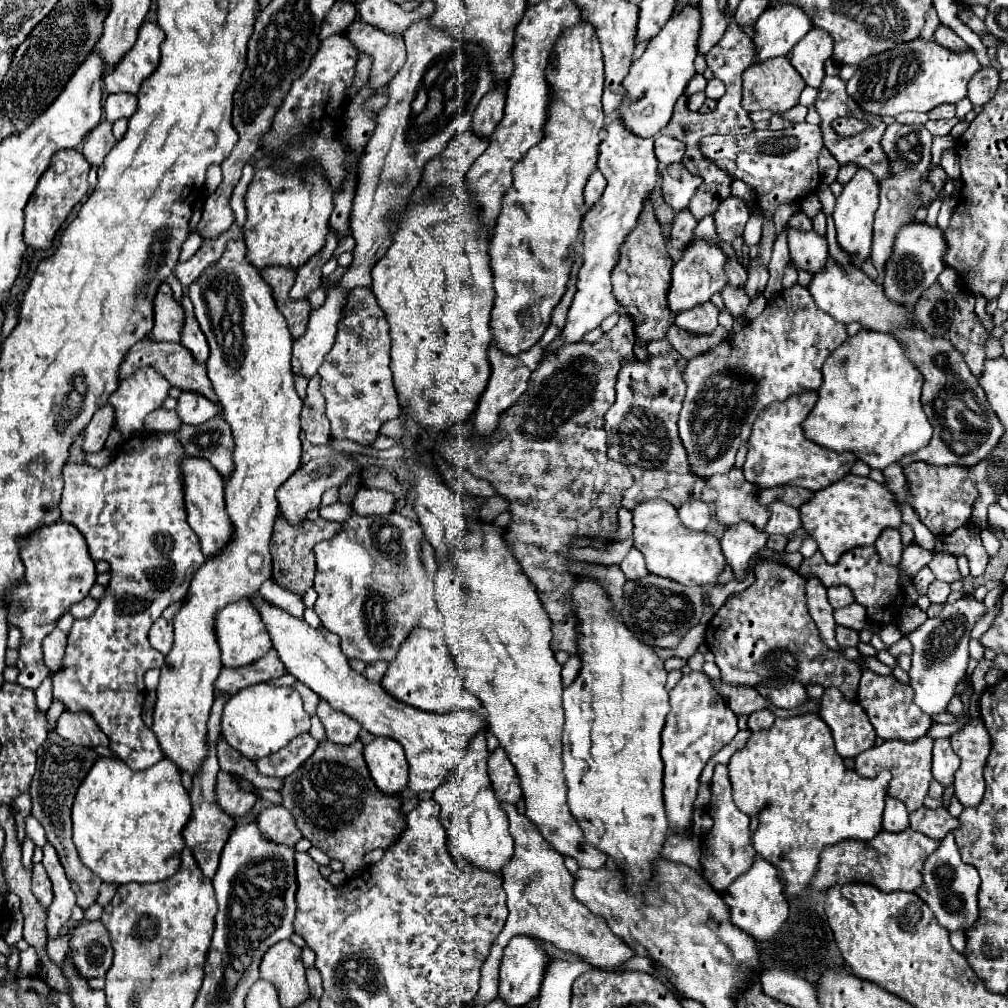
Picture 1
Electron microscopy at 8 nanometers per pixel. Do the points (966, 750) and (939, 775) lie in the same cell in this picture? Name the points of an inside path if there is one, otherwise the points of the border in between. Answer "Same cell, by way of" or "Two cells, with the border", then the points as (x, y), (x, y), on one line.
Two cells, with the border (950, 739), (951, 748), (956, 752), (956, 755), (958, 755), (959, 760), (961, 761), (960, 766), (956, 771), (953, 785)

